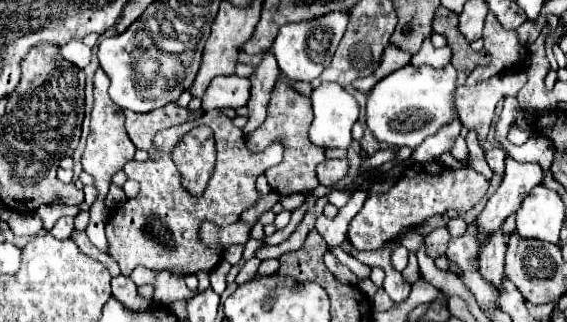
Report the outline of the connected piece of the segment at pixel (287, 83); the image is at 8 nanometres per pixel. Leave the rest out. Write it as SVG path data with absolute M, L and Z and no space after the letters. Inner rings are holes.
M283 74L277 78L277 84L271 92L271 102L269 102L269 110L267 110L267 118L265 122L257 128L257 132L253 132L253 136L247 140L247 148L251 152L263 152L275 138L281 138L285 144L285 154L281 164L265 170L265 176L269 180L269 186L273 192L281 194L281 196L289 196L289 194L303 194L307 190L313 190L319 180L315 174L315 168L321 160L325 160L323 148L317 148L309 138L307 138L307 130L309 124L313 120L313 108L311 108L311 100L303 94L299 94L293 86L291 80L287 80Z

